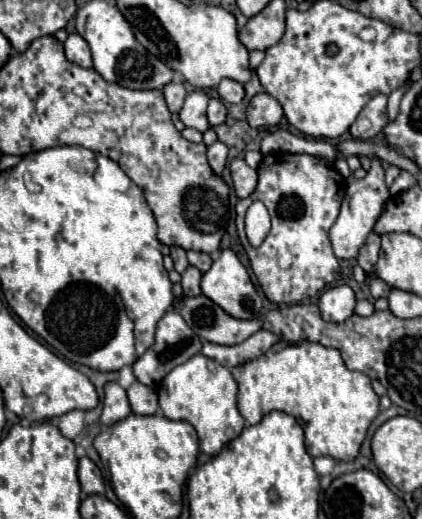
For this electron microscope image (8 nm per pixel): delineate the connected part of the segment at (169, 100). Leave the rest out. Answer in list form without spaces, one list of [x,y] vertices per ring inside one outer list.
[[[168,83],[168,87],[164,87],[164,97],[166,97],[166,105],[172,113],[180,111],[180,107],[186,99],[186,87],[182,83]]]

